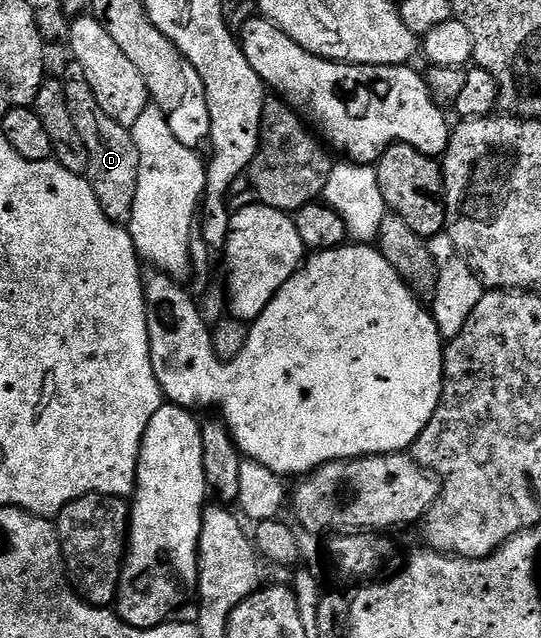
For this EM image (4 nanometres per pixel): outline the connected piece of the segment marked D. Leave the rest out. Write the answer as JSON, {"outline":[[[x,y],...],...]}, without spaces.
{"outline":[[[74,61],[68,63],[67,75],[62,76],[65,101],[69,101],[73,125],[77,125],[77,133],[81,133],[85,149],[89,149],[89,169],[86,178],[91,181],[93,193],[97,193],[97,201],[105,217],[120,225],[130,224],[139,176],[137,145],[130,130],[113,121],[113,117],[109,117],[109,113],[105,113],[105,109],[97,105],[97,97],[93,97],[93,88],[89,86],[89,81],[85,81],[85,69],[81,69],[81,65]]]}

